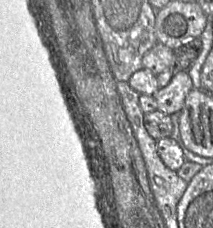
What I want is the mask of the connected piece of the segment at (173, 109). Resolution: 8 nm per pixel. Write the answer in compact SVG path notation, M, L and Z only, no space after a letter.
M176 70L169 84L160 87L154 95L157 110L168 115L180 113L187 95L193 88L193 82L188 71Z

